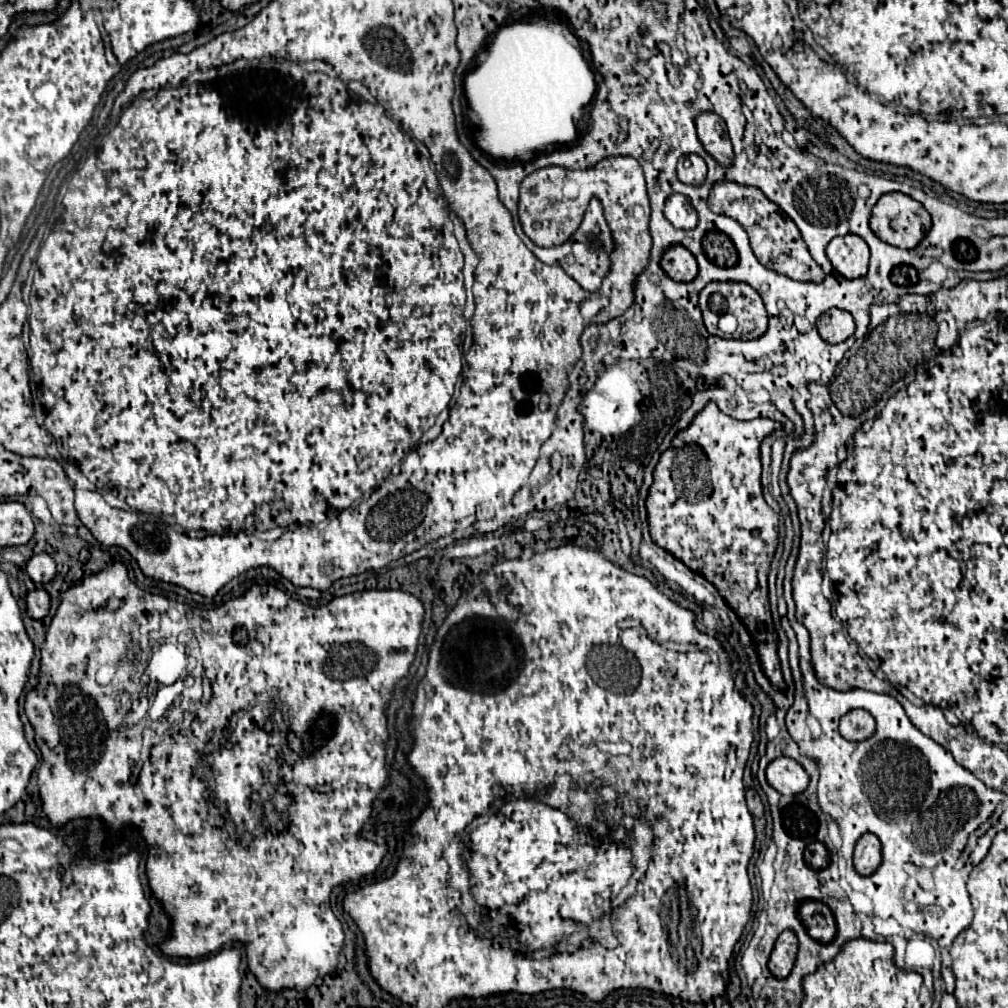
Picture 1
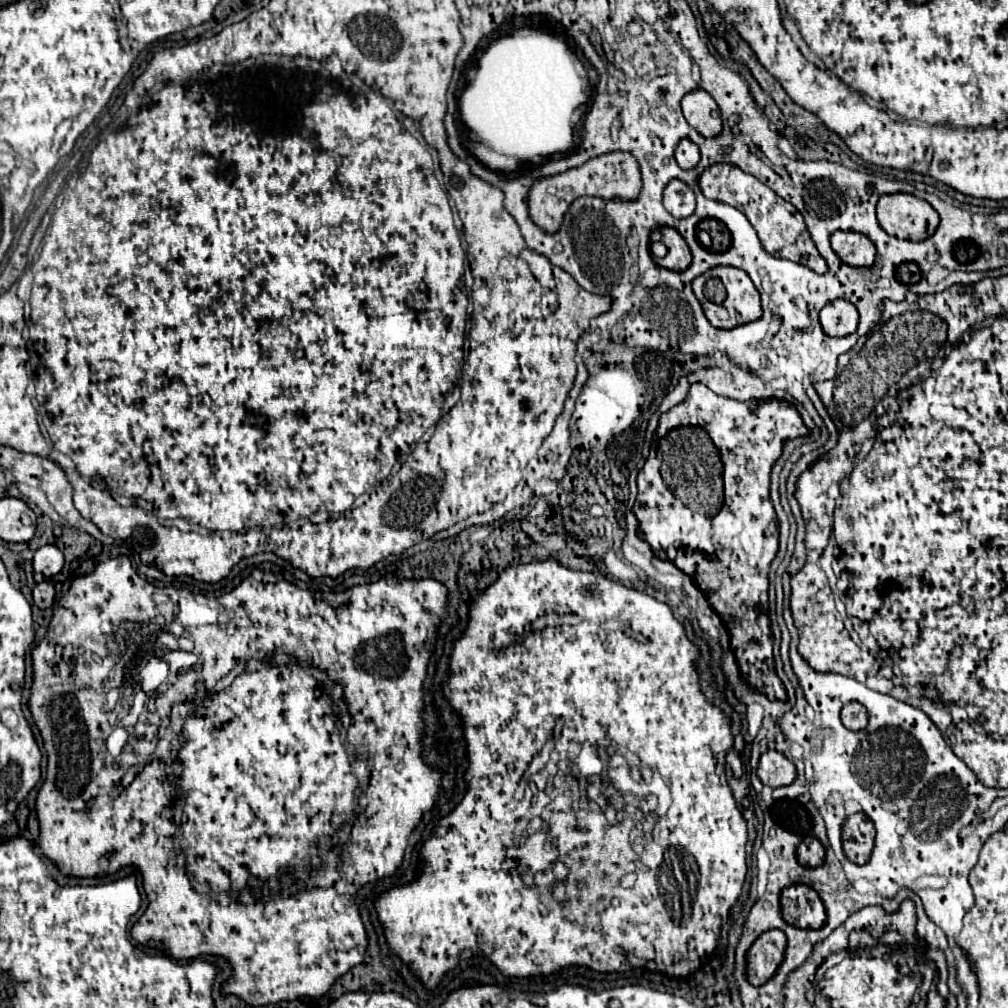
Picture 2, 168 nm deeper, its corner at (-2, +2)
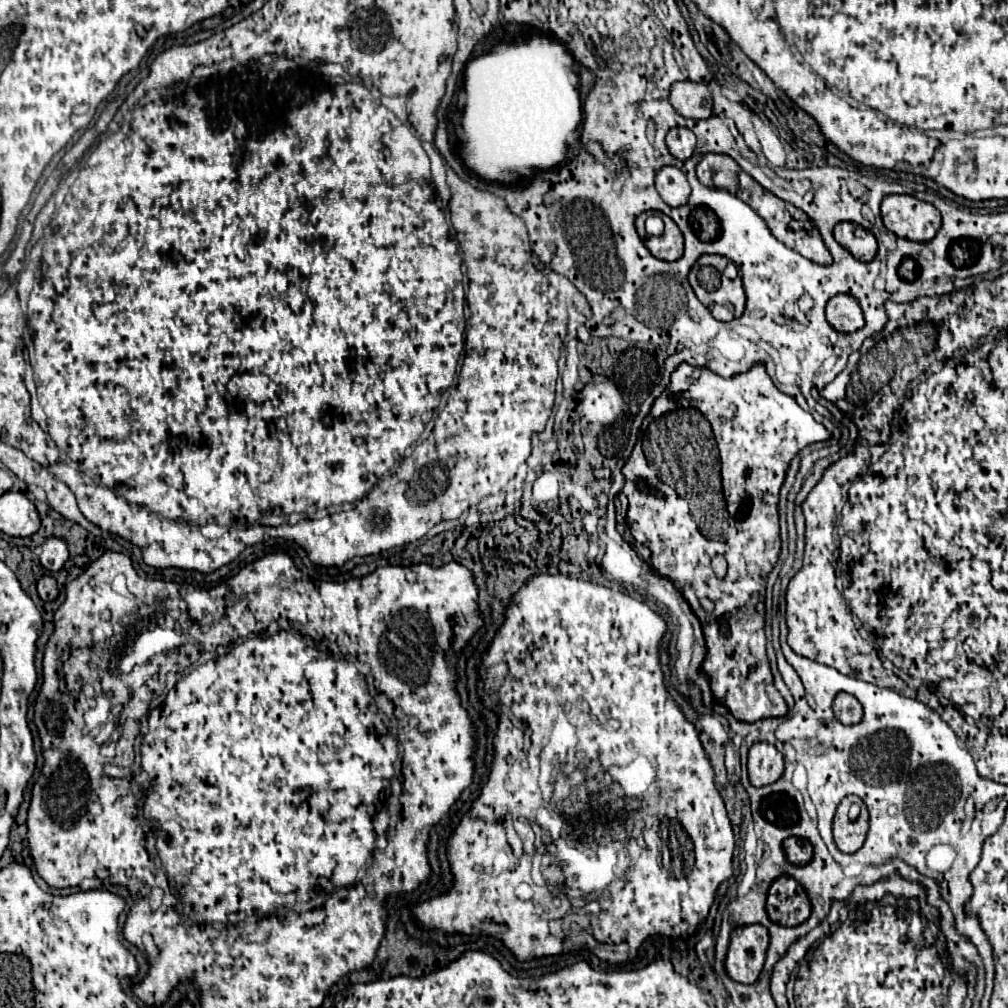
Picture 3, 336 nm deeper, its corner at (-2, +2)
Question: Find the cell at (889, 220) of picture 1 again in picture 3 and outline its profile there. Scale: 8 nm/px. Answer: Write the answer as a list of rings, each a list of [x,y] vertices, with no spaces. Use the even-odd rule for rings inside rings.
[[[890,194],[882,200],[884,226],[900,238],[928,242],[940,228],[940,212],[914,196]]]

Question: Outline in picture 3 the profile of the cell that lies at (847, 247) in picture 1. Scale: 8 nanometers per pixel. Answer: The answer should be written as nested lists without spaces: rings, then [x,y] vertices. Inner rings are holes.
[[[840,222],[834,228],[834,238],[840,246],[844,246],[856,260],[870,262],[876,256],[876,238],[870,230],[864,230],[862,226],[854,222]]]

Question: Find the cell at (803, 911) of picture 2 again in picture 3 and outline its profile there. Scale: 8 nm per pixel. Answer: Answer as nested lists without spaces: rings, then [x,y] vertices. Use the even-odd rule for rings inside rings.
[[[780,876],[768,890],[766,912],[780,926],[798,926],[812,914],[812,904],[802,884],[790,876]]]

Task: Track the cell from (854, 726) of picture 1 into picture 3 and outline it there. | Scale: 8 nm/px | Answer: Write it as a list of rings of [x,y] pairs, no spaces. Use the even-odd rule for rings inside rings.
[[[840,692],[834,700],[834,714],[842,724],[858,724],[862,720],[864,708],[854,696]]]

